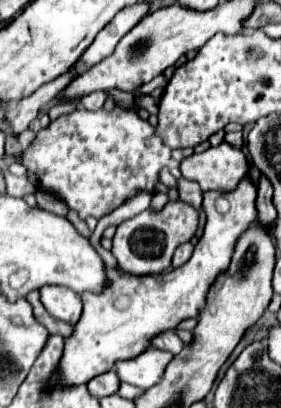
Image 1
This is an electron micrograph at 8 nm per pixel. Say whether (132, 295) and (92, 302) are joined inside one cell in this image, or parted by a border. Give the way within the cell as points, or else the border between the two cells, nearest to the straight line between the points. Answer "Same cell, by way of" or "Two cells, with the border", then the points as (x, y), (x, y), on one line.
Same cell, by way of (112, 298)

